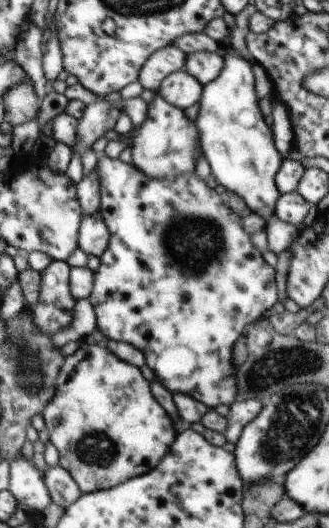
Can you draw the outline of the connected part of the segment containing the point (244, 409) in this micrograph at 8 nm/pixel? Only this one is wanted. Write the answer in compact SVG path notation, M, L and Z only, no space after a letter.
M250 398L242 401L236 400L229 406L229 414L226 417L228 425L224 435L231 444L236 444L243 428L246 427L246 424L257 418L262 406L260 398Z

